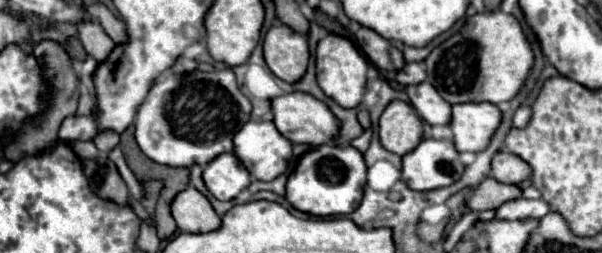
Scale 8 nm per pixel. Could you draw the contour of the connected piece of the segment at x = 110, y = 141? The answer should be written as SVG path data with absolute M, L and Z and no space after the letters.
M106 130L94 138L94 144L100 150L100 154L108 154L114 146L118 146L118 142L120 142L120 134L114 130Z

